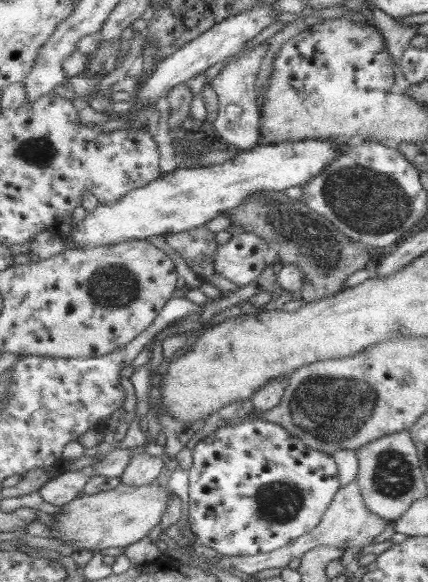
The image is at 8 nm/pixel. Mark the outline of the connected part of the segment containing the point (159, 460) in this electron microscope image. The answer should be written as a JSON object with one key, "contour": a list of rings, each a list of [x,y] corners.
{"contour":[[[146,452],[136,453],[120,478],[127,485],[149,485],[155,483],[157,477],[163,473],[163,467],[165,459],[162,456],[155,457]]]}

